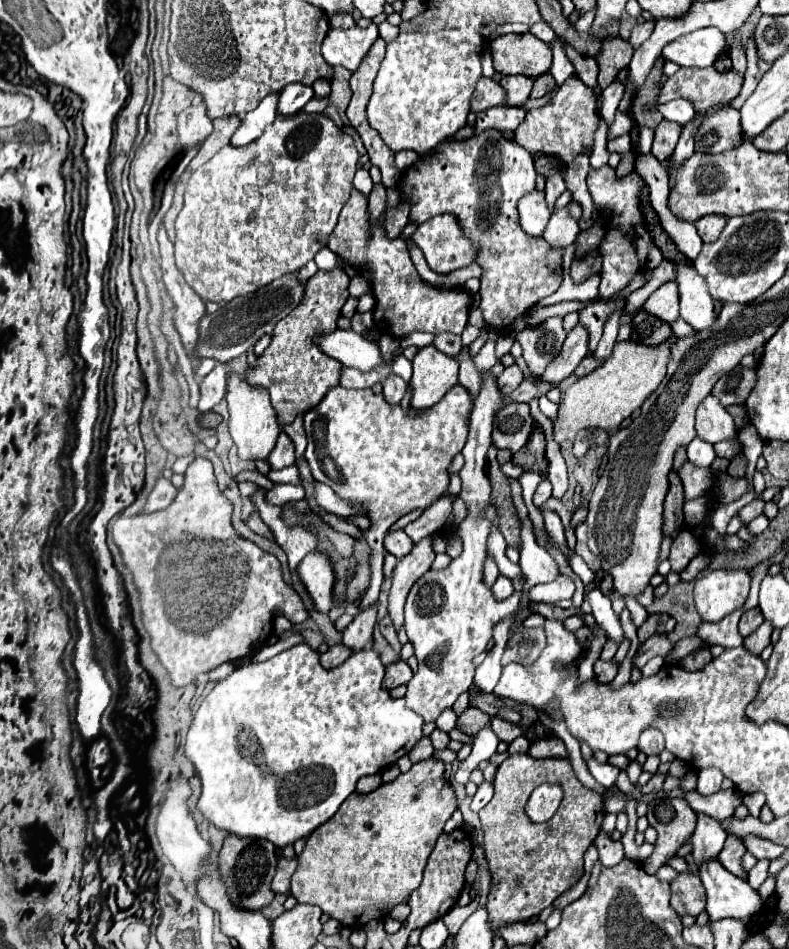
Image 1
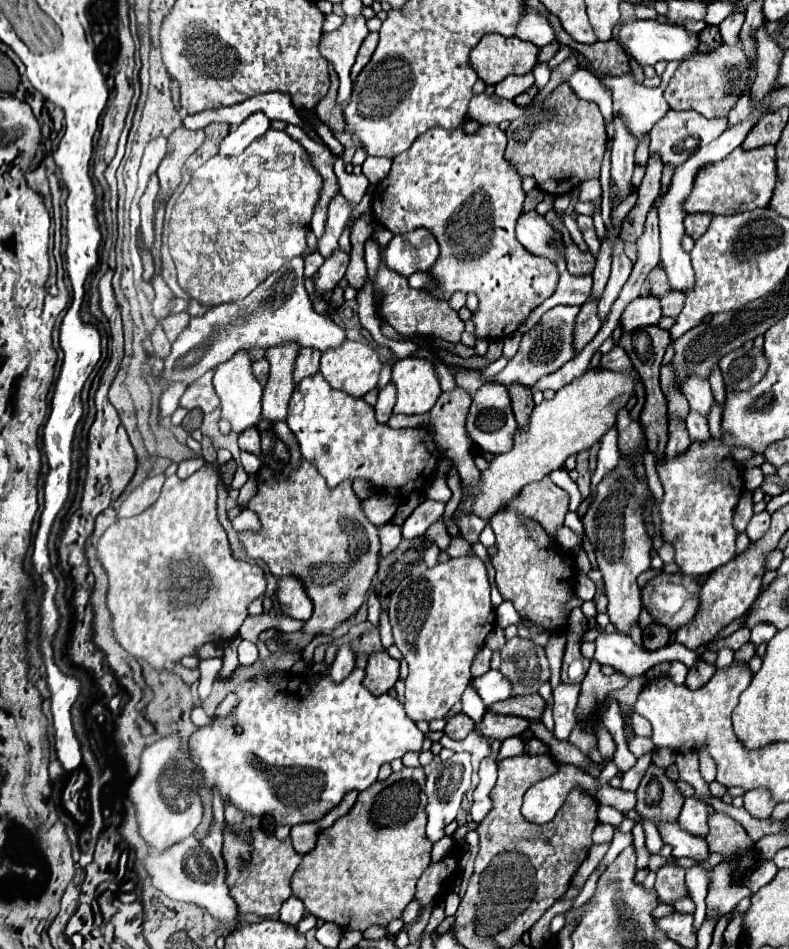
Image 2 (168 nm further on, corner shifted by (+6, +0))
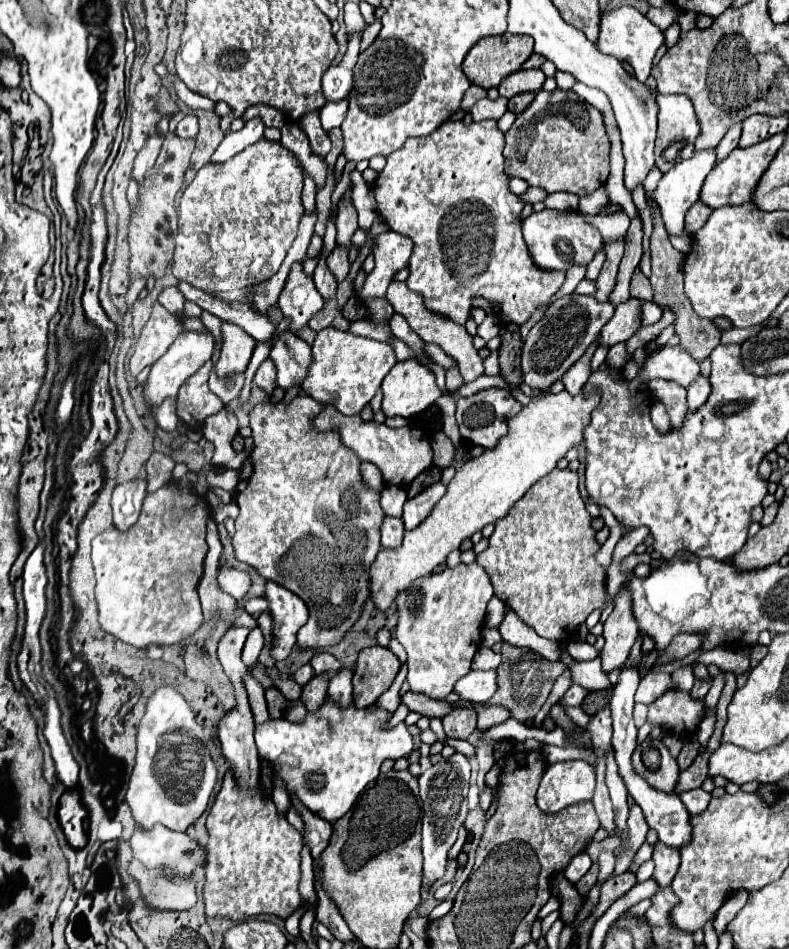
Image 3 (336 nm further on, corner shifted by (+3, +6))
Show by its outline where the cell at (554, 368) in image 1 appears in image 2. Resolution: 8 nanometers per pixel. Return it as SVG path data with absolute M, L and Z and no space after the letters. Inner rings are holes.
M597 300L585 302L581 306L581 312L579 312L577 324L575 324L575 332L573 332L575 354L581 352L581 348L585 348L585 344L589 344L589 340L593 340L593 336L599 332L599 328L601 328L601 320L597 318Z

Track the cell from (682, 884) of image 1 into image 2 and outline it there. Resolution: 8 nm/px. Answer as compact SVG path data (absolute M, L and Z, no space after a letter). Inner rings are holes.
M665 864L657 870L655 890L659 894L659 900L665 904L673 904L675 900L689 896L685 886L685 870L677 864Z

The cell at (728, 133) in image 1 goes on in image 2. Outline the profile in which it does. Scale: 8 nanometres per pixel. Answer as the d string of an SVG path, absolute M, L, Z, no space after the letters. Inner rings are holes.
M669 110L653 128L651 128L651 154L659 154L663 164L673 164L679 166L683 164L697 148L713 142L723 130L727 128L727 118L703 118L701 114L687 110L687 112L677 112Z

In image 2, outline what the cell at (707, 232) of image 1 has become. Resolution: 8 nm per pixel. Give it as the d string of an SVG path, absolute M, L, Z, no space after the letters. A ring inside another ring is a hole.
M687 214L685 216L685 232L693 240L699 240L707 232L711 220L713 220L713 214Z

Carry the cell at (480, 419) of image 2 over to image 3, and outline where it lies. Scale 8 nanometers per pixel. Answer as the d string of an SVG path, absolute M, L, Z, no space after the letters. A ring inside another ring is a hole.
M488 388L488 390L480 390L478 394L472 394L468 398L458 398L456 422L458 422L460 434L464 440L492 450L498 444L498 440L504 434L508 434L508 420L514 418L520 410L522 410L522 404L516 402L508 390Z

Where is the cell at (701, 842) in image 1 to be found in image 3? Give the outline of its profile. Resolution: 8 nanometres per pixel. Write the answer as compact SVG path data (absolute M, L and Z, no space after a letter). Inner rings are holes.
M694 788L694 790L688 790L688 792L682 792L682 794L680 794L680 800L684 802L686 810L688 810L692 816L702 814L702 812L706 810L710 798L712 798L712 796L710 796L708 792L704 792L702 788Z

